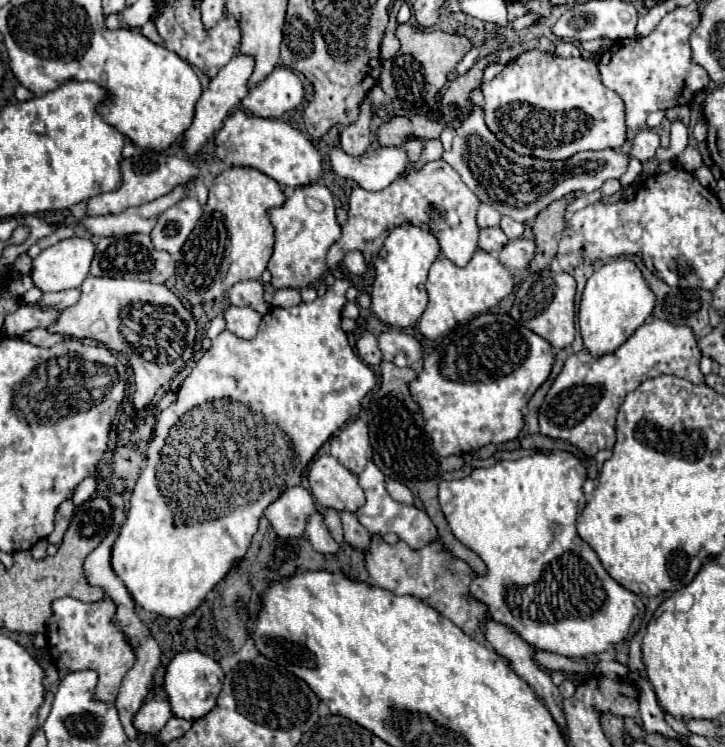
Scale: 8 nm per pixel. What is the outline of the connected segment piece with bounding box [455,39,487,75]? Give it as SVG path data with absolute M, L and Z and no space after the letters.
M484 39L480 44L474 44L473 48L464 56L463 60L457 64L455 68L457 75L465 74L474 65L479 57L479 48L486 41L487 39Z

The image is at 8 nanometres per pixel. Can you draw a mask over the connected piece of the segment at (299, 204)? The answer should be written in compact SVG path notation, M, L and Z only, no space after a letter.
M323 184L287 190L287 202L281 208L269 210L269 220L275 226L275 248L267 266L273 276L273 288L303 288L315 284L327 270L327 250L341 236L341 226L335 220L335 204L331 192Z

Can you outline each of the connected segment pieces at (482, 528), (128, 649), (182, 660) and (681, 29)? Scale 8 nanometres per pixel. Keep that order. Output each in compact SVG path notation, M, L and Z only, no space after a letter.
M551 452L549 456L545 454L535 454L535 456L527 456L527 458L519 458L519 460L503 460L503 462L497 462L495 466L491 468L477 468L471 472L471 476L467 478L461 478L461 480L443 480L439 484L439 504L441 504L441 510L455 534L455 538L459 538L459 542L463 542L467 548L471 548L487 566L487 576L485 578L475 578L471 582L471 594L481 600L483 604L487 604L489 608L489 614L511 626L515 632L519 632L533 648L537 650L547 650L547 652L555 652L555 654L561 654L561 656L567 656L567 658L583 658L583 656L589 656L589 654L599 654L599 652L607 652L607 650L613 650L619 642L625 640L625 636L629 634L629 628L631 628L631 622L635 620L635 616L643 614L645 612L645 606L643 602L639 600L637 594L629 592L627 588L623 588L621 584L617 584L607 572L605 568L601 566L597 554L593 552L593 548L583 542L579 536L577 536L577 530L575 530L575 520L579 516L579 512L585 508L585 496L583 496L583 482L587 478L587 470L583 468L583 464L579 462L579 458L575 458L573 454L569 452Z
M59 598L53 602L53 618L49 620L49 654L55 666L63 672L75 672L93 668L99 674L99 684L95 690L95 698L101 702L115 702L119 694L119 686L127 674L127 670L135 664L135 650L125 640L123 630L115 626L115 602L109 598L99 602L79 602L75 598Z
M199 652L177 654L171 660L171 664L167 666L167 674L165 674L165 682L163 682L173 714L179 718L185 718L185 720L203 718L207 712L213 710L215 698L219 696L219 692L223 688L223 678L225 678L225 674L213 658L199 654Z
M699 2L679 6L669 12L659 26L645 38L625 38L611 44L599 60L601 82L615 90L625 102L627 128L645 128L645 118L657 110L689 106L693 98L709 84L709 74L691 58L691 32L699 24Z

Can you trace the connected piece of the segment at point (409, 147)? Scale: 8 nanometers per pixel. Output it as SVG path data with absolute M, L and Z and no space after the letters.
M409 138L409 140L405 142L405 150L407 150L409 162L411 162L411 166L413 166L413 162L419 158L419 154L421 154L421 150L423 150L423 142L421 142L421 140L415 140L415 138Z

